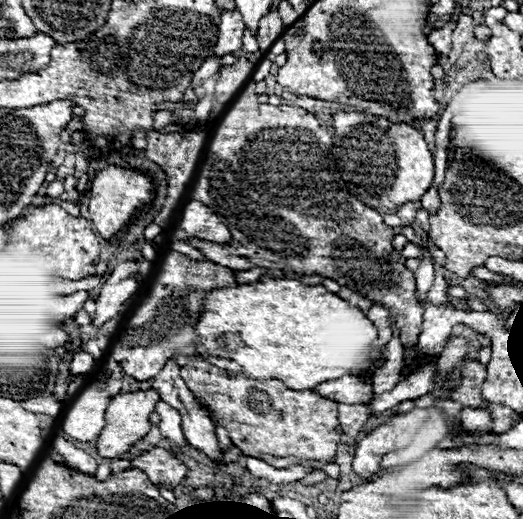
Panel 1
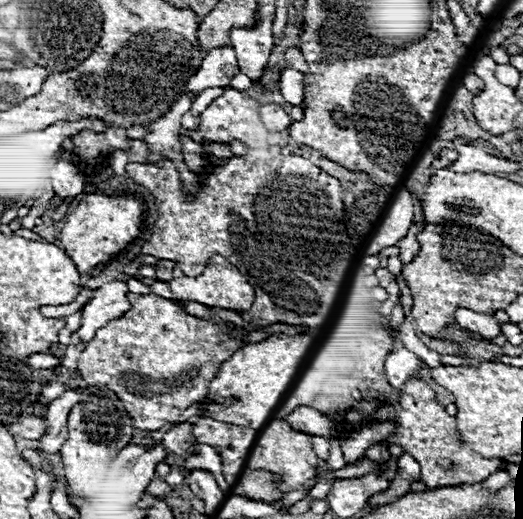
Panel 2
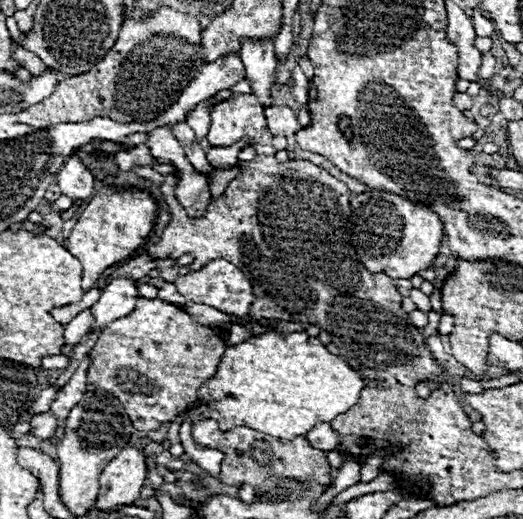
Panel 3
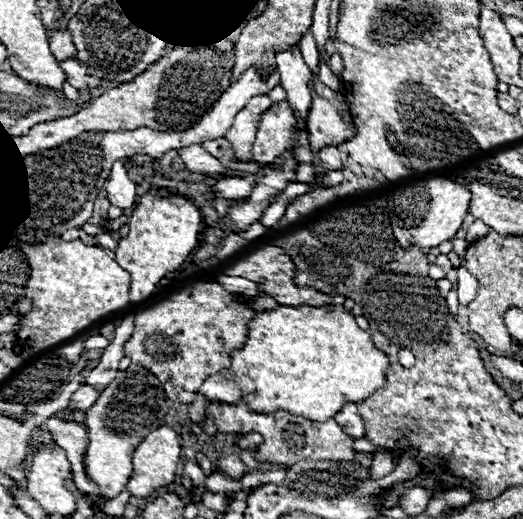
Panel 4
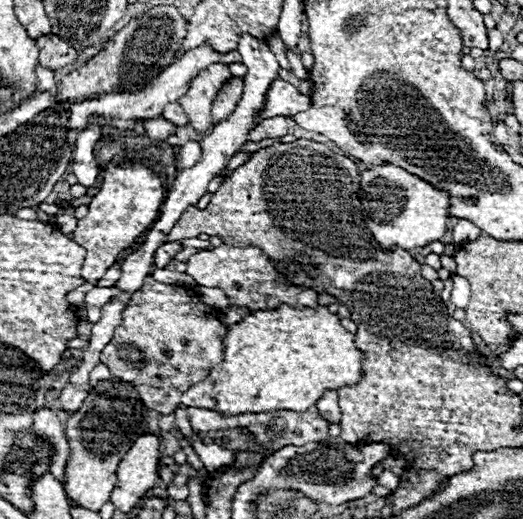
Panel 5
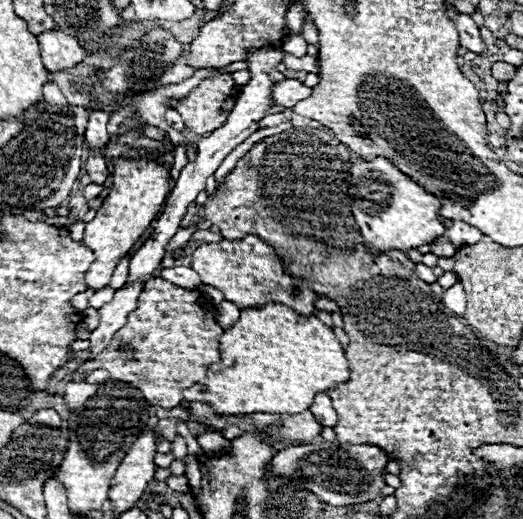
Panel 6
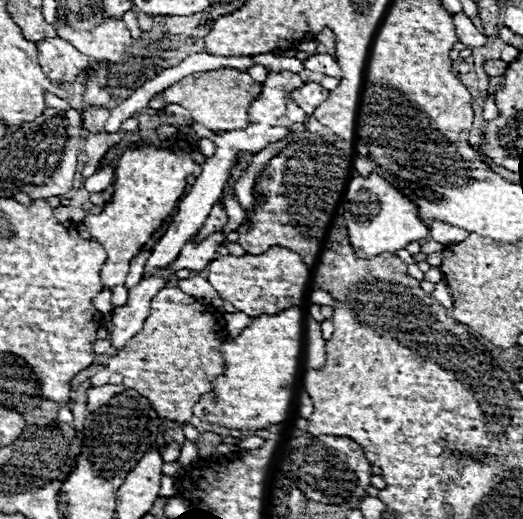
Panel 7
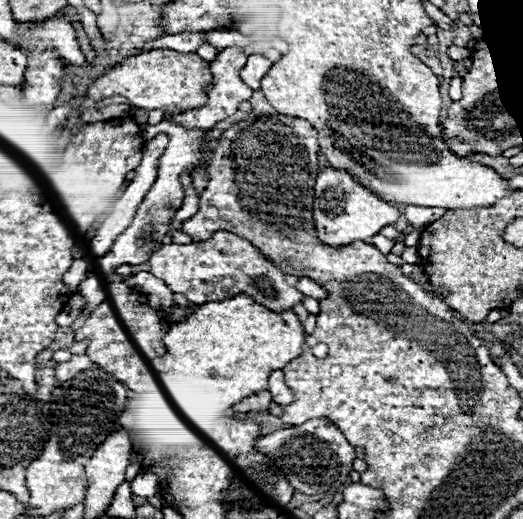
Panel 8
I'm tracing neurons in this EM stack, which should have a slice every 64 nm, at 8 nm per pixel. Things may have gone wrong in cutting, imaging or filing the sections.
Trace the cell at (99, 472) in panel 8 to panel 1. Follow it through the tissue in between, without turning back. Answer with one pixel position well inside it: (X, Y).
(128, 415)

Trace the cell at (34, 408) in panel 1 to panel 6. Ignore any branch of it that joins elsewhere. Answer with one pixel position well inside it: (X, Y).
(77, 392)

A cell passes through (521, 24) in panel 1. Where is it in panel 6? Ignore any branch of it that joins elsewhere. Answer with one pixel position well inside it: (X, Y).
(516, 57)

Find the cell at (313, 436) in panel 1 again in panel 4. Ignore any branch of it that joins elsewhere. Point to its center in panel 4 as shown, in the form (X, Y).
(284, 440)

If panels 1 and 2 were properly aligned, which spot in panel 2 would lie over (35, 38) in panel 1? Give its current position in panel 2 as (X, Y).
(29, 69)

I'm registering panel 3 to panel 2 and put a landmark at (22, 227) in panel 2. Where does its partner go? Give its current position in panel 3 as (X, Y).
(30, 228)

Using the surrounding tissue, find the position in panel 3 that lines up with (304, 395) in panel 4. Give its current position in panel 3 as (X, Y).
(270, 416)

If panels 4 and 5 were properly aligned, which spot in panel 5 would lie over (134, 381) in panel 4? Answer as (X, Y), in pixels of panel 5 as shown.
(114, 389)

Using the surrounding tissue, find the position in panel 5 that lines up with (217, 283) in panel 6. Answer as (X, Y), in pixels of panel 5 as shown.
(216, 288)

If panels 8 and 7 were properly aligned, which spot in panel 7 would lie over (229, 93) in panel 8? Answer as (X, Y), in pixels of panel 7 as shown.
(286, 116)

